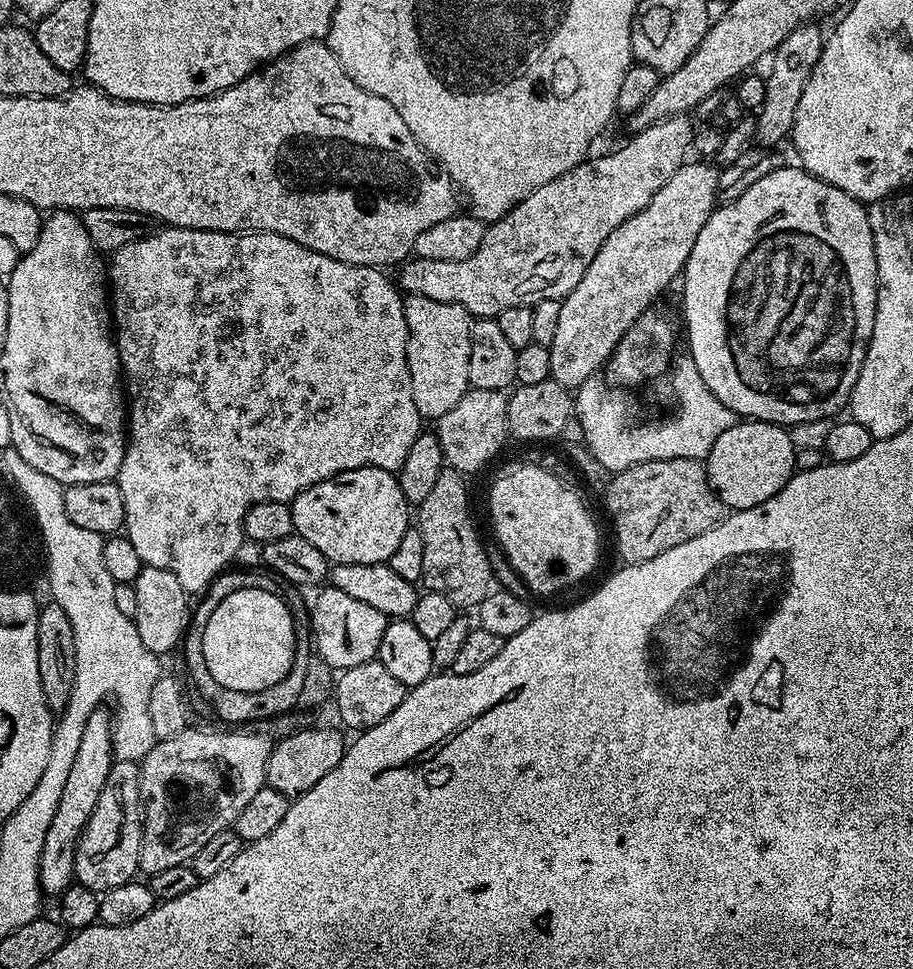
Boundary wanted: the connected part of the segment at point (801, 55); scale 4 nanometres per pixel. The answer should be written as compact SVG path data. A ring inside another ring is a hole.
M815 23L804 24L795 28L784 41L776 47L770 57L772 73L764 76L766 82L766 98L755 113L756 144L772 148L789 139L794 126L794 114L798 114L798 101L802 98L802 90L806 90L806 82L818 62L824 49L825 33L816 29Z

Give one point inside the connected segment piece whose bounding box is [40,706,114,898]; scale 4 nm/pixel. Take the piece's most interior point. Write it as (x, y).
(92, 765)

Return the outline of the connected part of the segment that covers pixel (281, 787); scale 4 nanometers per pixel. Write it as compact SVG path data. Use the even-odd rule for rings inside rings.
M304 728L301 732L290 733L285 740L277 739L266 762L264 779L267 787L278 790L283 796L295 798L310 790L310 786L322 782L322 778L326 778L326 774L330 774L330 770L334 770L344 757L345 733L336 728Z

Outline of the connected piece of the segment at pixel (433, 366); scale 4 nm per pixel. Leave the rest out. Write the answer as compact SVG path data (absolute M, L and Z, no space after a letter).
M408 296L404 302L404 313L408 327L406 358L414 406L418 406L421 418L435 422L469 390L470 330L474 317L462 306L434 302L434 298L425 296Z

